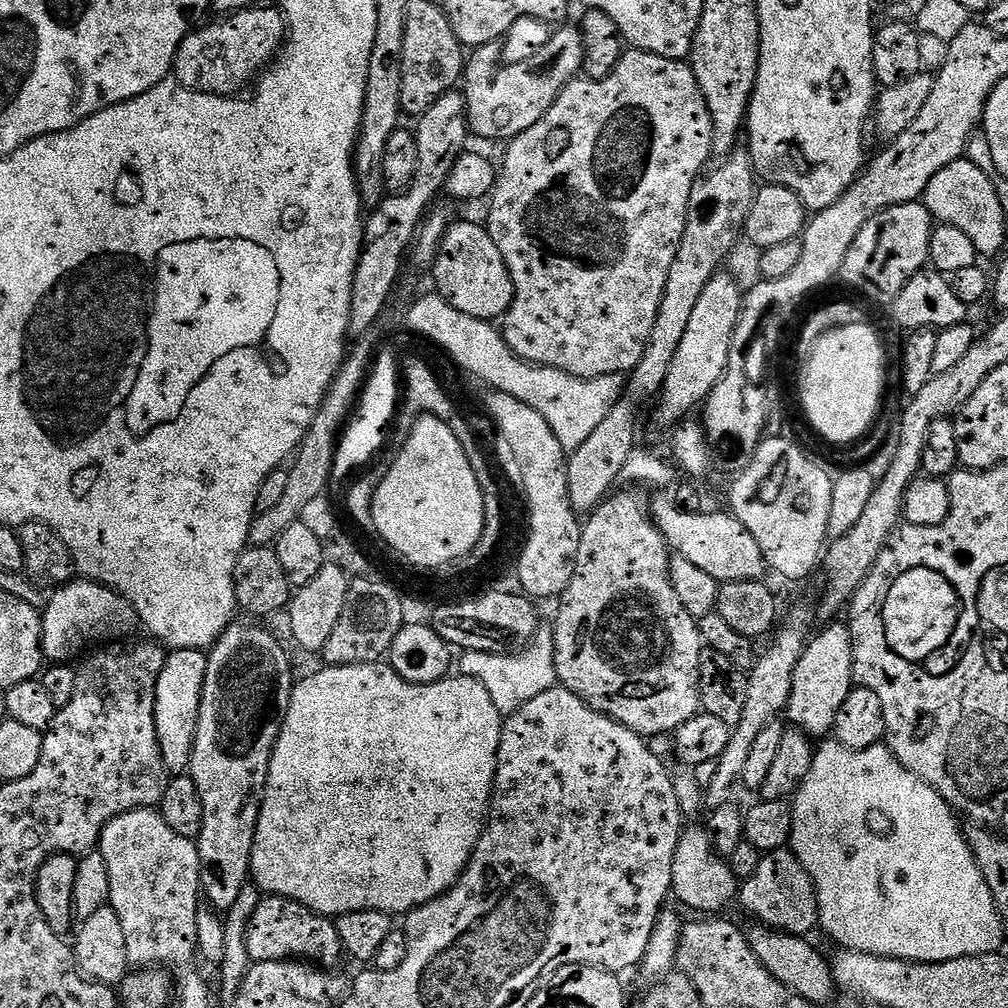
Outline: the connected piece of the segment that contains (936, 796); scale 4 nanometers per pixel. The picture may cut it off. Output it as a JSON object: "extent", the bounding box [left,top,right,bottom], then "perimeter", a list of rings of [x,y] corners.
{"extent":[808,766,1004,964],"perimeter":[[[902,766],[894,776],[888,780],[858,780],[858,844],[854,858],[852,856],[836,856],[836,852],[822,852],[822,864],[812,866],[808,872],[816,885],[816,902],[820,906],[819,927],[825,928],[834,939],[840,943],[839,947],[853,952],[865,952],[871,956],[885,956],[895,960],[912,960],[916,964],[937,964],[963,956],[981,956],[987,952],[1000,952],[1000,943],[1004,940],[1004,924],[1000,909],[996,907],[996,899],[992,897],[992,890],[988,885],[980,863],[972,852],[972,845],[960,833],[957,813],[951,804],[941,798],[940,793],[918,778],[906,766]]]}

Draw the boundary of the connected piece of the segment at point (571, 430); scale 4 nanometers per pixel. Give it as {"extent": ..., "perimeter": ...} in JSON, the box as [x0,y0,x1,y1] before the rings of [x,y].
{"extent":[521,368,626,450],"perimeter":[[[557,368],[553,372],[532,372],[532,376],[528,376],[528,384],[524,384],[524,398],[521,404],[529,404],[534,410],[538,410],[546,418],[552,429],[556,431],[560,444],[566,450],[575,450],[582,446],[594,430],[598,429],[599,424],[608,417],[610,409],[621,397],[625,384],[626,380],[623,375],[600,376],[597,380],[583,380],[577,376],[566,374]]]}

